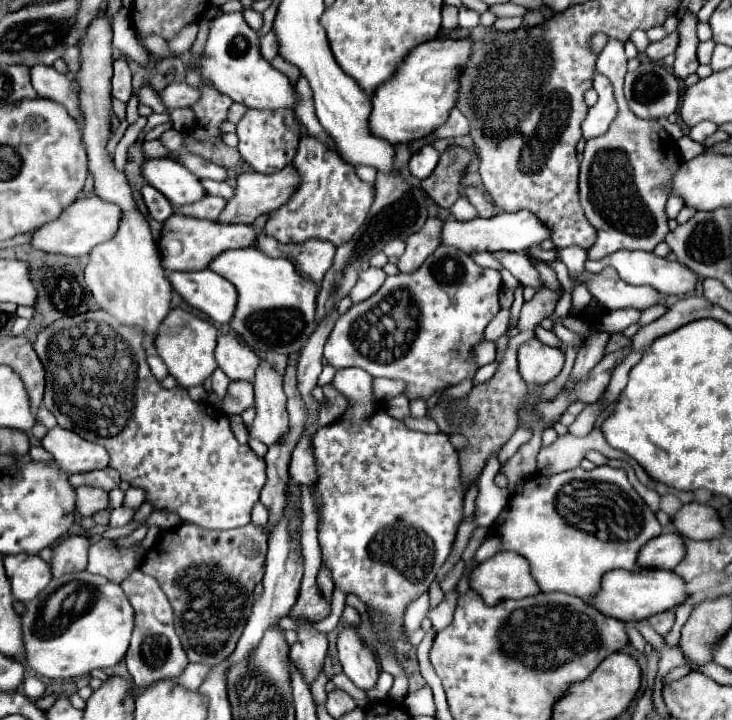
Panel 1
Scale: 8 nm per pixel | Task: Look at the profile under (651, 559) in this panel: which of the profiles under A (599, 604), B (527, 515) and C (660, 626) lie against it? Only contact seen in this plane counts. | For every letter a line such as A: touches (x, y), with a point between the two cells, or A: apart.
A: touches (655, 568)
B: touches (645, 544)
C: apart

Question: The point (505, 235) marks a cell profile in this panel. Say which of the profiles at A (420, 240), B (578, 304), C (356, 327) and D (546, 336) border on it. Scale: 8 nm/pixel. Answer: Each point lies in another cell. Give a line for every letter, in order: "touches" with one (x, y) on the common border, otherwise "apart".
A: touches (440, 232)
B: apart
C: touches (455, 248)
D: apart

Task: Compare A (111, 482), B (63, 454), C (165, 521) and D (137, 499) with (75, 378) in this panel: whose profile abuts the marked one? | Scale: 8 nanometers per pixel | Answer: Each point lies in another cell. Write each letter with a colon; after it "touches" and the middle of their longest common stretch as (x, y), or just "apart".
A: touches (116, 471)
B: touches (87, 439)
C: touches (170, 510)
D: touches (142, 489)

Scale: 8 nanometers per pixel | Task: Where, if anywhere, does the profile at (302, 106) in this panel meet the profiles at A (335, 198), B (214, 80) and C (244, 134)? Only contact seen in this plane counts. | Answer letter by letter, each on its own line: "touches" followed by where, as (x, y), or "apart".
A: touches (322, 142)
B: touches (295, 96)
C: touches (296, 116)

